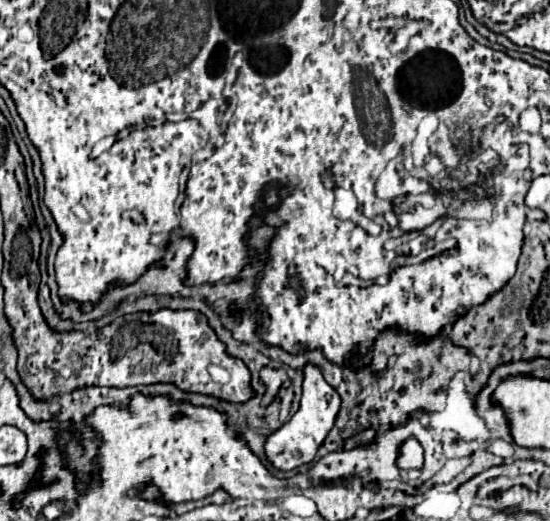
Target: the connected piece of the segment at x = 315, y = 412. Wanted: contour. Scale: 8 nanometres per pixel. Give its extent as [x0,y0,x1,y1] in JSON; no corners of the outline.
[265,364,341,470]

